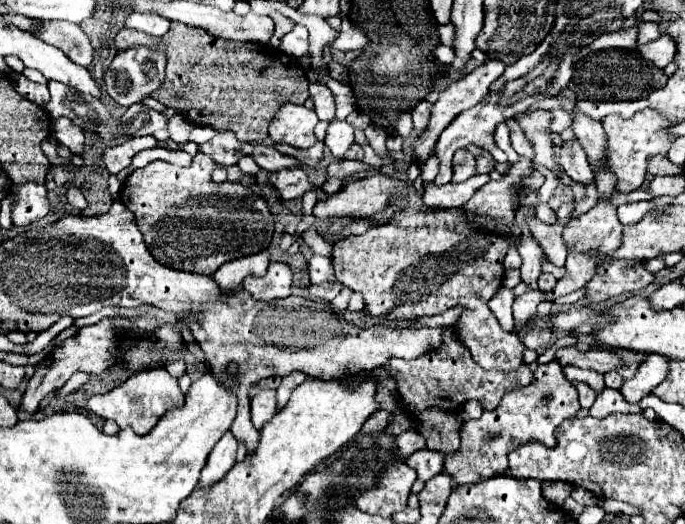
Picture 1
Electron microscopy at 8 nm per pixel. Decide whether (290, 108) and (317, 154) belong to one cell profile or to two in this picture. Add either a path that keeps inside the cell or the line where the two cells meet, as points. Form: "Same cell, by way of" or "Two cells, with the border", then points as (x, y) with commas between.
Two cells, with the border (273, 144), (287, 144), (299, 149), (310, 149), (318, 142)

